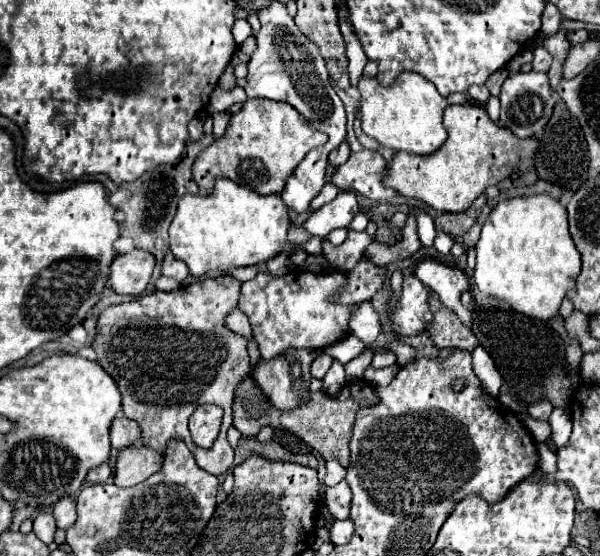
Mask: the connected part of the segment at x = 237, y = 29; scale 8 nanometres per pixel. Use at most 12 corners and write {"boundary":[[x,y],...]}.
{"boundary":[[247,19],[235,20],[232,33],[240,45],[251,35]]}

